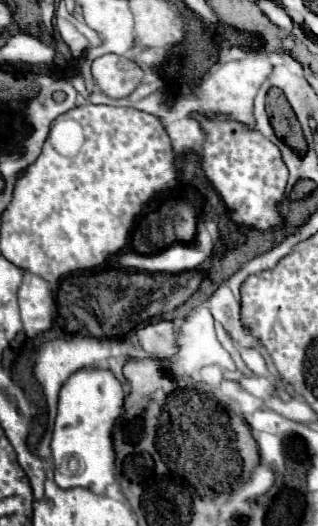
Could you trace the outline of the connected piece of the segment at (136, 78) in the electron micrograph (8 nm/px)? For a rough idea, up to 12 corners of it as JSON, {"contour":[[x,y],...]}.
{"contour":[[120,55],[92,63],[104,95],[128,97],[144,71]]}

